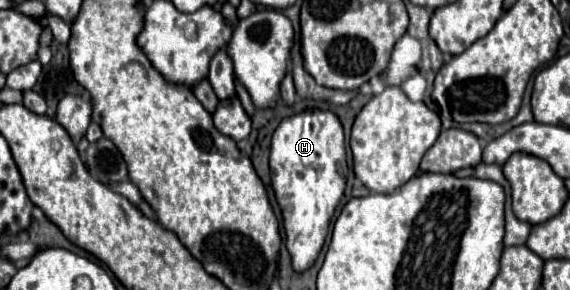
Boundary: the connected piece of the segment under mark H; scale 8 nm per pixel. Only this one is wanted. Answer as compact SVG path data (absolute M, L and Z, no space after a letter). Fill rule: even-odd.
M311 110L311 112L301 112L301 114L295 114L283 120L273 134L269 166L271 166L271 184L275 190L281 214L283 214L283 228L287 236L285 246L291 256L291 266L295 272L305 272L315 264L325 244L329 222L345 192L347 162L345 162L345 138L343 138L343 128L341 128L339 118L333 112Z

